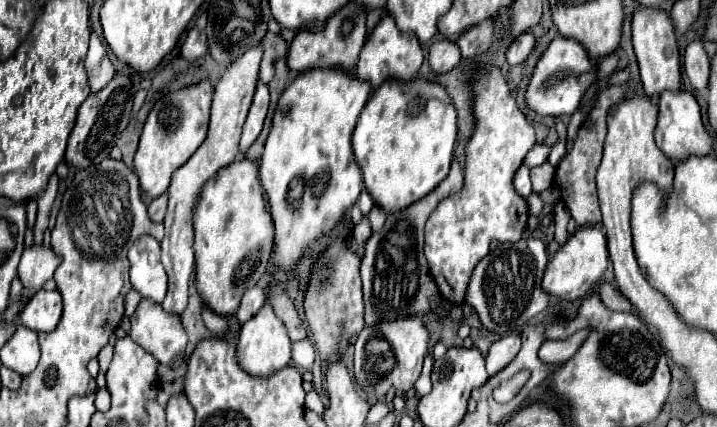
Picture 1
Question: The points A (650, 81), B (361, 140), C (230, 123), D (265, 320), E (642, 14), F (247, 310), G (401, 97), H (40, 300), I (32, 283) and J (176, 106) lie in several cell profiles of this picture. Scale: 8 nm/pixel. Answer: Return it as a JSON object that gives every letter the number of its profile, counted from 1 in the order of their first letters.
{"A":1,"B":2,"C":3,"D":4,"E":1,"F":5,"G":2,"H":6,"I":7,"J":8}

